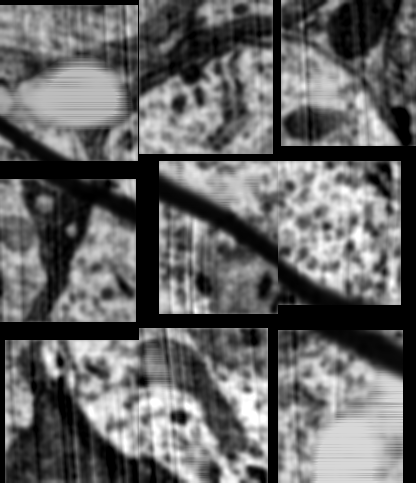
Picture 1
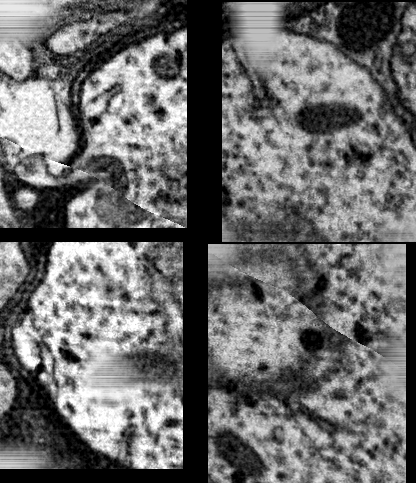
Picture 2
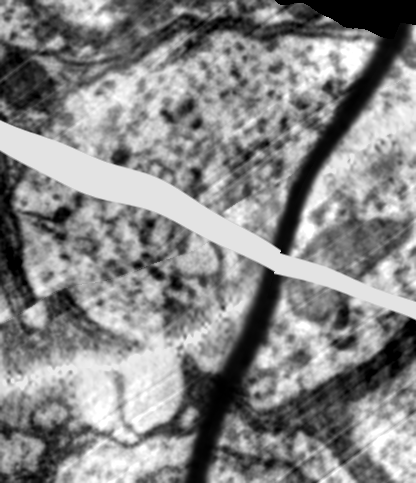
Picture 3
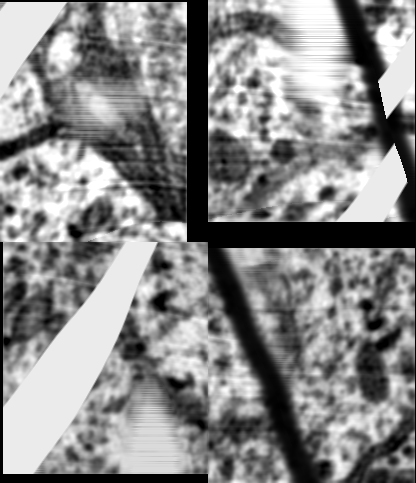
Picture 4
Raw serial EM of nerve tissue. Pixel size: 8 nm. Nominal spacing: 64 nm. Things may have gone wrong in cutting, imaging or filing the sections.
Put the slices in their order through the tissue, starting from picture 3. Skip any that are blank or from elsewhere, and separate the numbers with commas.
3, 1, 2, 4

